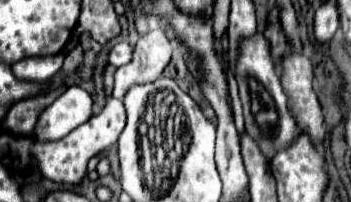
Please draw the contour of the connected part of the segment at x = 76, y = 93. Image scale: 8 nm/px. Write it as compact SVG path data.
M68 86L42 114L34 126L34 140L60 140L74 128L90 120L92 96L90 92Z

